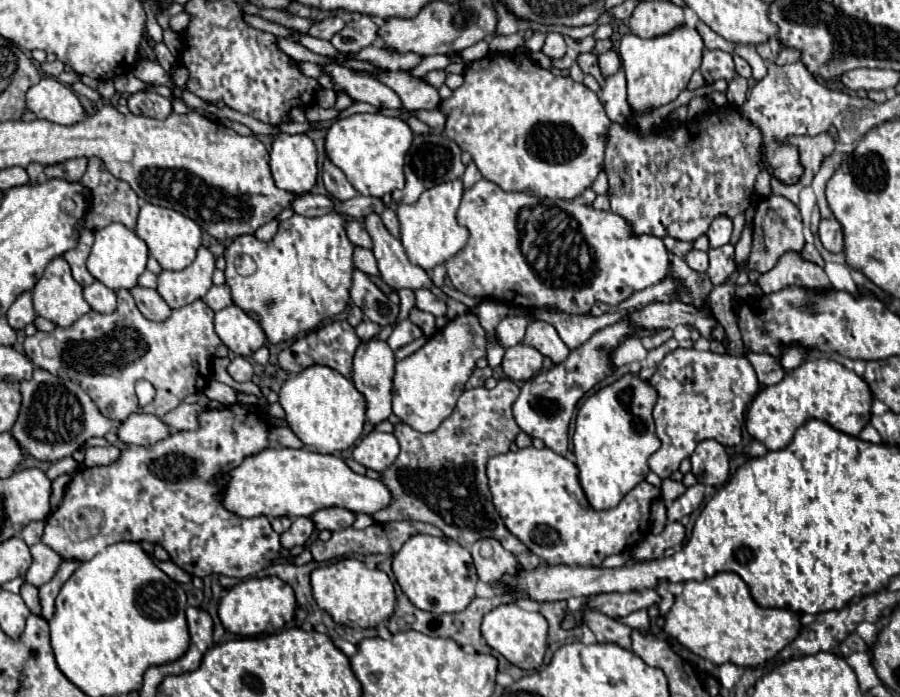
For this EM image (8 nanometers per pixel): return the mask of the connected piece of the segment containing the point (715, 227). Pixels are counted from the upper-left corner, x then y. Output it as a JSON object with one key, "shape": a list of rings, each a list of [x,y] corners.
{"shape":[[[716,217],[708,229],[708,241],[710,241],[710,247],[716,249],[716,247],[722,247],[722,245],[728,245],[730,241],[730,235],[732,235],[732,221],[728,217]]]}

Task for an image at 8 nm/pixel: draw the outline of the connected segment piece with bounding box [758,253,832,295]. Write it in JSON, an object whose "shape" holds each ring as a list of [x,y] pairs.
{"shape":[[[784,253],[772,271],[760,275],[758,285],[764,295],[792,285],[808,287],[808,291],[828,291],[828,287],[832,287],[824,269],[804,261],[798,253]]]}

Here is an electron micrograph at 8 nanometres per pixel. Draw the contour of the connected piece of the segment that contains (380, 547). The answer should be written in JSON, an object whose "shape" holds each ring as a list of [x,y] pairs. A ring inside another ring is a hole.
{"shape":[[[400,521],[400,523],[374,523],[366,529],[354,529],[354,527],[348,527],[344,531],[334,531],[332,537],[328,541],[312,541],[310,543],[310,551],[312,551],[312,557],[314,561],[330,561],[330,559],[338,559],[338,557],[348,557],[352,553],[358,553],[358,555],[370,555],[370,553],[388,553],[388,555],[394,555],[400,551],[400,547],[412,537],[412,535],[418,535],[418,533],[426,533],[426,535],[434,535],[434,537],[444,537],[444,533],[434,527],[434,525],[428,525],[428,523],[418,523],[418,521]]]}

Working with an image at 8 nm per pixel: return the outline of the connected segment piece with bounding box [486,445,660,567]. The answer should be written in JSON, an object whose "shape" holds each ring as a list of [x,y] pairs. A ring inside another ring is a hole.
{"shape":[[[522,447],[518,451],[508,451],[502,455],[494,455],[486,463],[488,487],[492,493],[492,503],[500,513],[506,529],[524,543],[534,555],[538,555],[548,565],[580,565],[580,567],[600,567],[608,555],[620,555],[628,547],[632,547],[642,535],[642,523],[650,517],[650,505],[656,497],[660,497],[660,489],[642,481],[636,485],[614,509],[594,511],[586,501],[586,495],[578,481],[576,465],[554,453],[548,447]]]}

